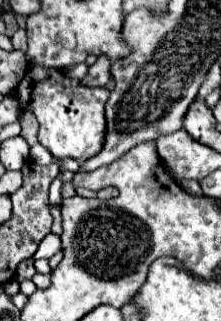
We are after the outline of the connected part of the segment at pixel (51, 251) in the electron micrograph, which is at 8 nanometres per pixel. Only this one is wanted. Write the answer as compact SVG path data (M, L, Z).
M50 233L50 235L46 235L46 237L42 239L38 251L34 253L34 259L42 259L42 257L44 257L44 259L50 259L50 257L56 255L60 249L62 249L62 247L60 247L60 235Z

